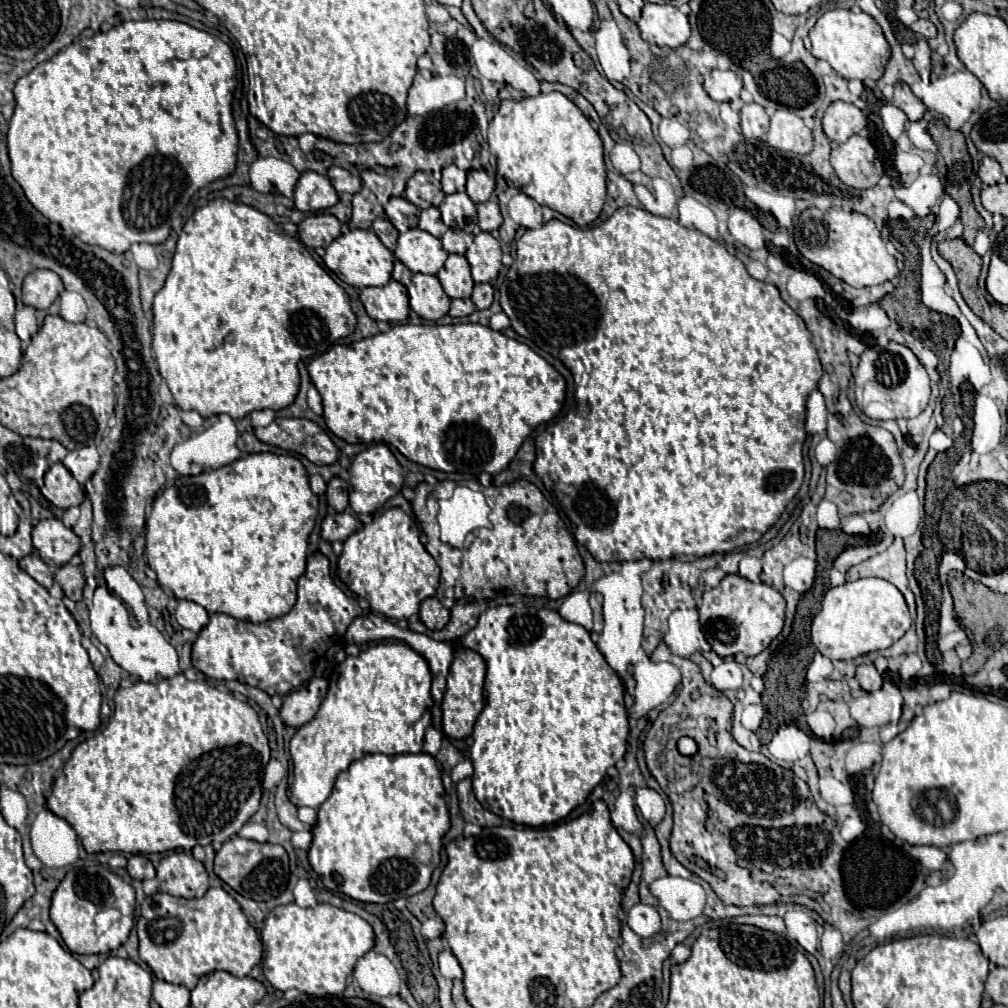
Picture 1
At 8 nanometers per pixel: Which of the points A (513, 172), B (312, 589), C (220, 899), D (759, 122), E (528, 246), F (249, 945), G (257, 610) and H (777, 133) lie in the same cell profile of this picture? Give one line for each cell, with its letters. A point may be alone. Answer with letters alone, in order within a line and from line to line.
A
B
C F
D
E
G
H

